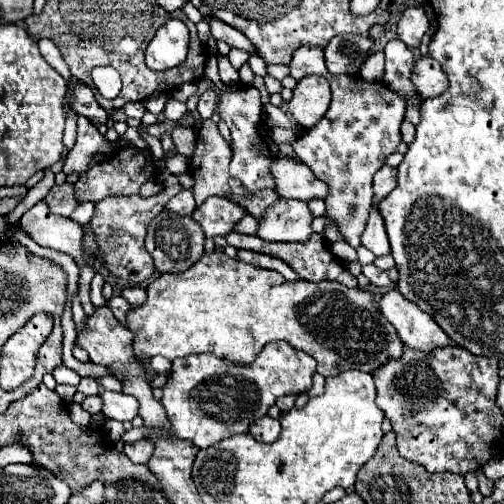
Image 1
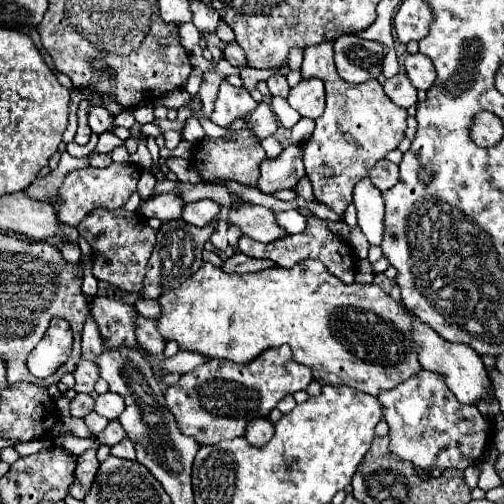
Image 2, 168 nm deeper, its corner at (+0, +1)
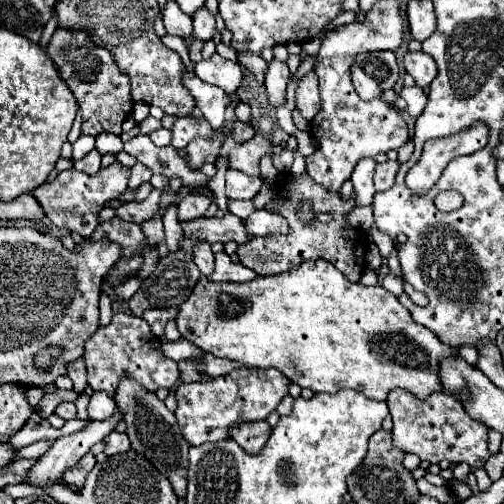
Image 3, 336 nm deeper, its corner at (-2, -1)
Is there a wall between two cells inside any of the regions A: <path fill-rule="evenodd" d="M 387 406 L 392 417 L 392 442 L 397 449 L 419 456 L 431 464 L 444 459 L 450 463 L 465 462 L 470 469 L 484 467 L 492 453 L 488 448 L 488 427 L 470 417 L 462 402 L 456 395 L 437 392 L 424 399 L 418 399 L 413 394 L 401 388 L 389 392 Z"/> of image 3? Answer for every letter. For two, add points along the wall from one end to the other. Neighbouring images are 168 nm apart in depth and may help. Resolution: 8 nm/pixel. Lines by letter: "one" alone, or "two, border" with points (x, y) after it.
A: one

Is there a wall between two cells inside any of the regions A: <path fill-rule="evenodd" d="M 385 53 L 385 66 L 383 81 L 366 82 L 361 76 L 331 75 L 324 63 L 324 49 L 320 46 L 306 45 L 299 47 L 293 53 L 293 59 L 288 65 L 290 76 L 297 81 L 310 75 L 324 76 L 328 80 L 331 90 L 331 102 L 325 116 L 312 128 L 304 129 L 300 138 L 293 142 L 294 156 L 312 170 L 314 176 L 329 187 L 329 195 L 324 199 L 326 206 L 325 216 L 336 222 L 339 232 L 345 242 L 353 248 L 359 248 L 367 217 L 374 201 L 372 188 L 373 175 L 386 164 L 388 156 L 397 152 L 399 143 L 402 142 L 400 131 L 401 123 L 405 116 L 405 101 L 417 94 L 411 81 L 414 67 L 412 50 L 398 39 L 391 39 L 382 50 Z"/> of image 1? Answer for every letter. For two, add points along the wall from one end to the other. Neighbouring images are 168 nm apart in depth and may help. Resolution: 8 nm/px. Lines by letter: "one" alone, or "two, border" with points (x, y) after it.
A: two, border (382, 81), (393, 91), (405, 100)

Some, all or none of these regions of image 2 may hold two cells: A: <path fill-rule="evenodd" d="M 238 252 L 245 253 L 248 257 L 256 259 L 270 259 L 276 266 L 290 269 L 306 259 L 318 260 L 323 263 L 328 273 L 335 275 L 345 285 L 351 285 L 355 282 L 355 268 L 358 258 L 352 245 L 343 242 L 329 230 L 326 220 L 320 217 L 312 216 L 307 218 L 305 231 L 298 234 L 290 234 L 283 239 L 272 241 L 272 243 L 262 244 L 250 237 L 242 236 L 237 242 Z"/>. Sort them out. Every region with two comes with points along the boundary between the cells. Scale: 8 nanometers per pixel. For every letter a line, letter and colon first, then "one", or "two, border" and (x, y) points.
A: one

